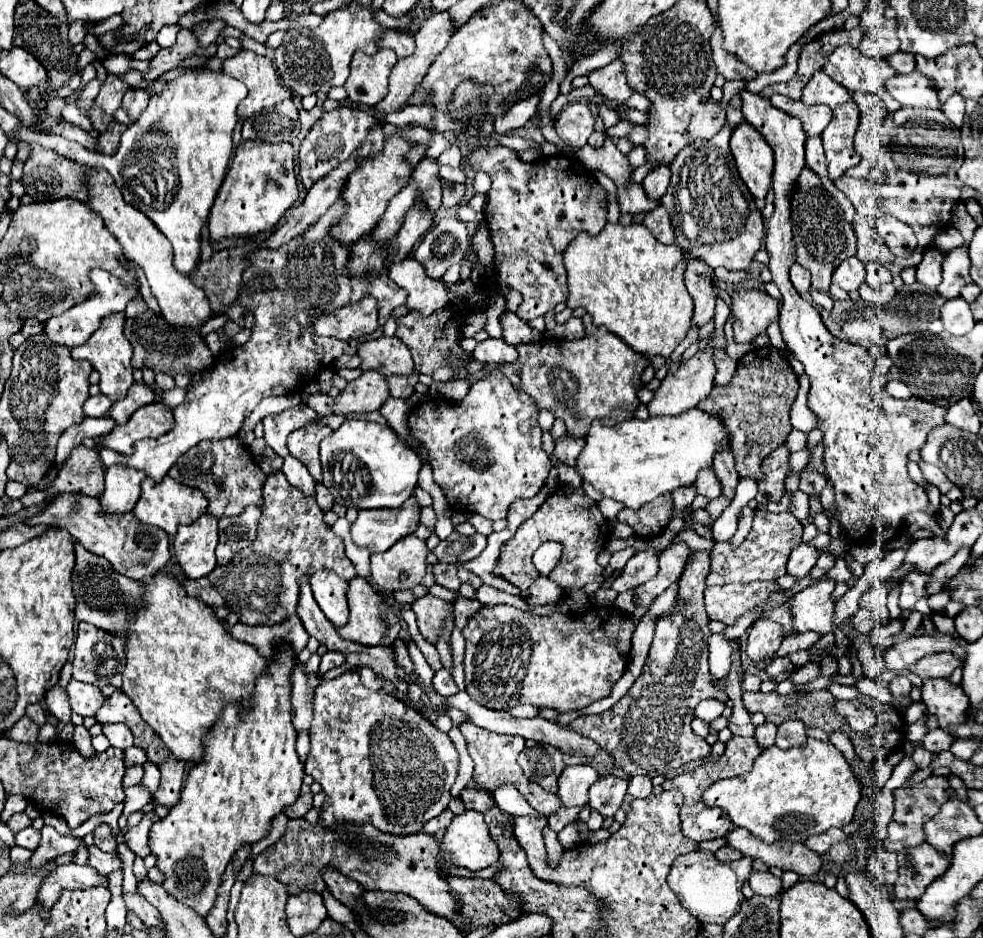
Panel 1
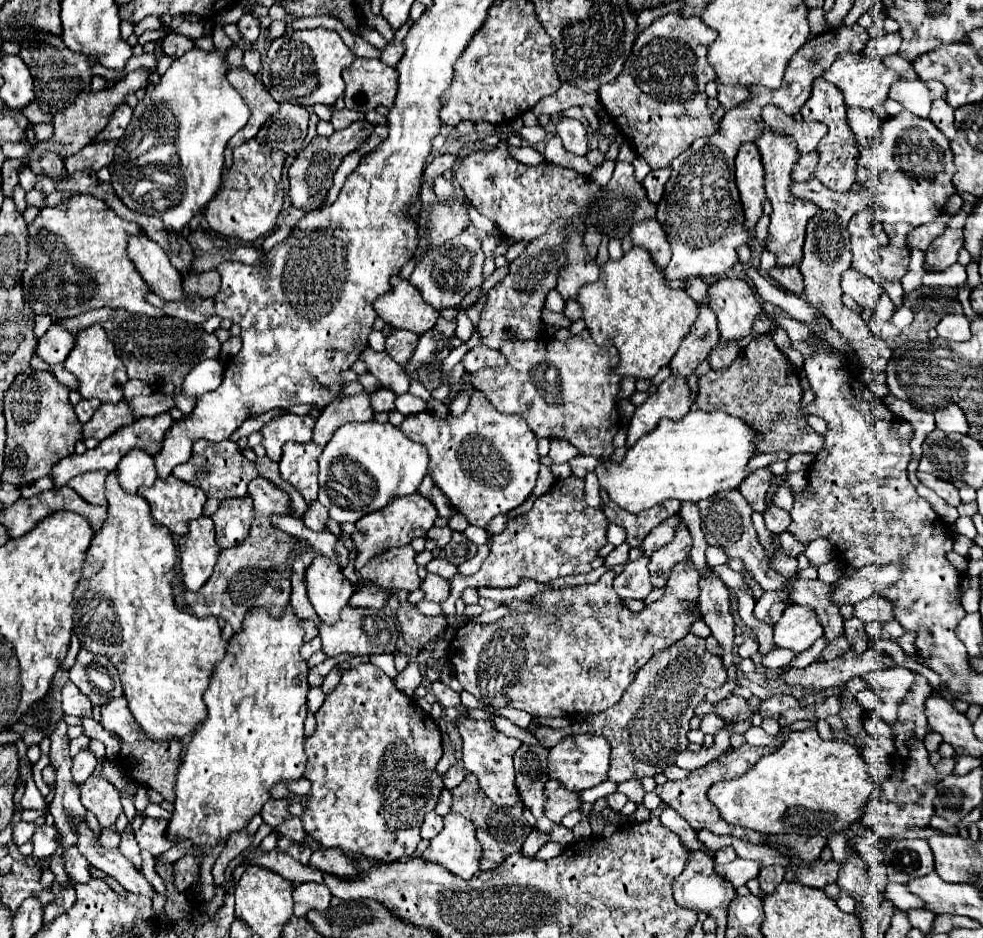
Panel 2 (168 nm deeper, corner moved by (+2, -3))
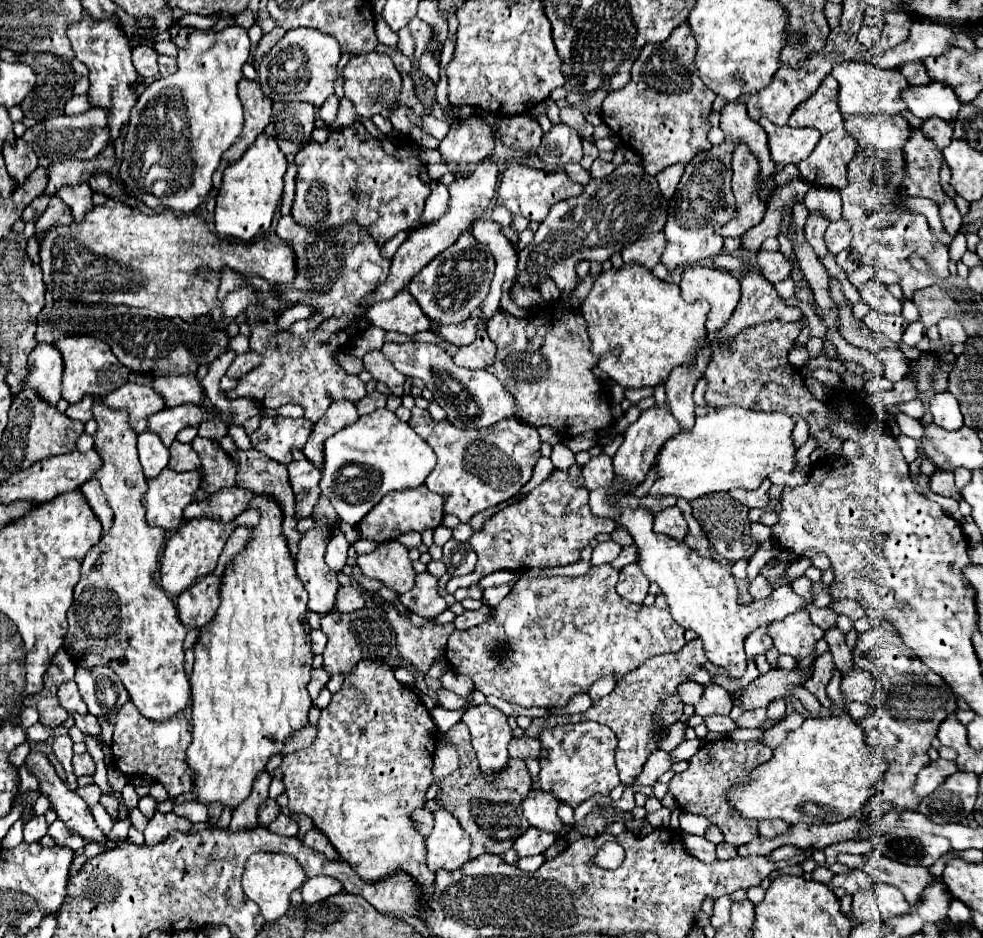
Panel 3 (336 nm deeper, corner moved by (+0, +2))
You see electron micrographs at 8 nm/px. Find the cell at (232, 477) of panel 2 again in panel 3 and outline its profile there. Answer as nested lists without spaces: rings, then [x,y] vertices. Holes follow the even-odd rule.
[[[197,436],[191,446],[201,458],[201,488],[211,496],[221,488],[237,486],[237,470],[239,466],[231,460],[231,456],[219,446],[217,440]]]

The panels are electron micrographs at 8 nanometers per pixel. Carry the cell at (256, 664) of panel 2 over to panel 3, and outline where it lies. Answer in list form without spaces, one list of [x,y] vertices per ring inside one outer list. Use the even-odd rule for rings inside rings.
[[[255,496],[251,500],[249,506],[257,506],[261,510],[261,522],[253,528],[251,534],[251,542],[247,546],[247,550],[243,550],[225,570],[223,574],[223,582],[221,582],[221,604],[217,608],[217,616],[213,622],[209,622],[207,626],[203,626],[203,632],[195,644],[195,668],[191,674],[191,690],[193,690],[193,742],[187,748],[187,766],[191,768],[193,774],[193,794],[197,798],[197,802],[201,804],[215,804],[219,802],[223,808],[231,808],[235,810],[243,800],[247,800],[247,796],[251,794],[251,788],[255,784],[255,778],[265,770],[267,762],[275,756],[275,754],[283,754],[285,742],[299,732],[301,728],[305,728],[309,724],[307,712],[311,708],[311,696],[307,692],[307,684],[309,684],[309,676],[311,676],[311,662],[313,662],[313,654],[309,648],[309,632],[307,632],[307,592],[303,590],[303,586],[299,584],[299,578],[295,574],[295,566],[287,548],[287,540],[281,532],[281,520],[283,520],[283,512],[281,508],[267,496]]]

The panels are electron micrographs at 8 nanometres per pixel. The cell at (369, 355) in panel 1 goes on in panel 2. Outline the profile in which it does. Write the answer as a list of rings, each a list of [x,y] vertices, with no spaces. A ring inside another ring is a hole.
[[[367,347],[359,357],[371,375],[375,375],[383,387],[391,389],[395,395],[403,395],[409,389],[409,379],[401,365],[397,365],[385,351],[377,353],[371,347]]]

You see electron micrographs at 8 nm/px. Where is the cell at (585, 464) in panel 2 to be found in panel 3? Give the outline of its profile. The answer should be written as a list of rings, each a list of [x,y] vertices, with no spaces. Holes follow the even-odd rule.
[[[599,454],[583,466],[583,478],[585,478],[585,484],[589,490],[595,490],[599,486],[611,486],[613,476],[615,476],[613,464],[607,454]]]

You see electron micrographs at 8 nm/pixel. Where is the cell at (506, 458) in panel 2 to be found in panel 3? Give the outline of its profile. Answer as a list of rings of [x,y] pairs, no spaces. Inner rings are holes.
[[[413,406],[409,426],[437,454],[437,466],[427,476],[425,486],[447,496],[445,514],[453,514],[461,522],[469,522],[477,512],[513,498],[529,482],[533,466],[541,456],[539,432],[513,416],[491,428],[457,428],[449,420],[435,422],[429,410]]]

